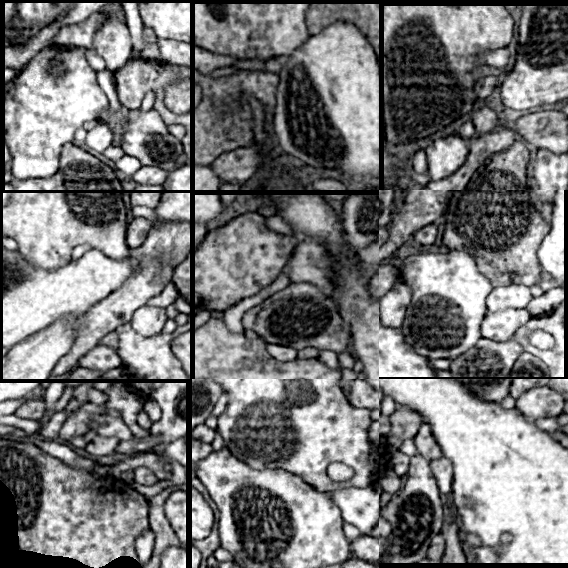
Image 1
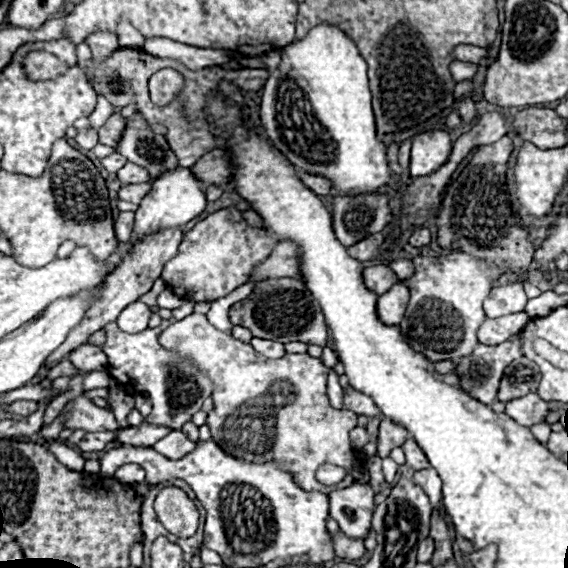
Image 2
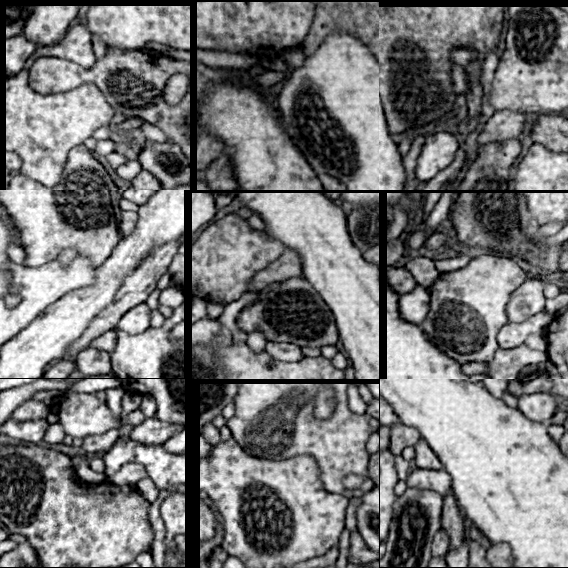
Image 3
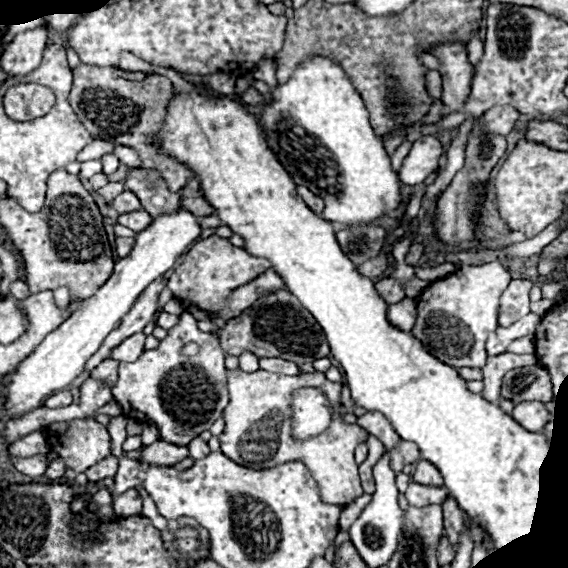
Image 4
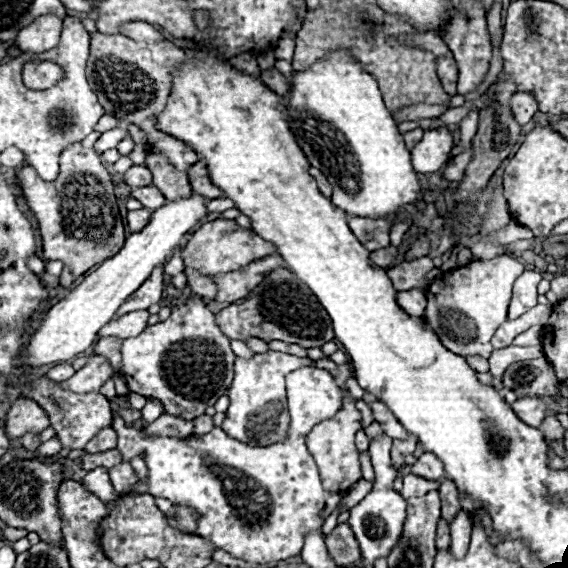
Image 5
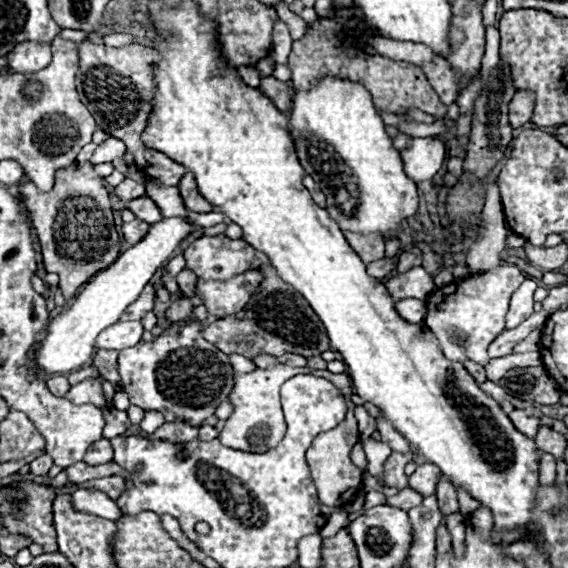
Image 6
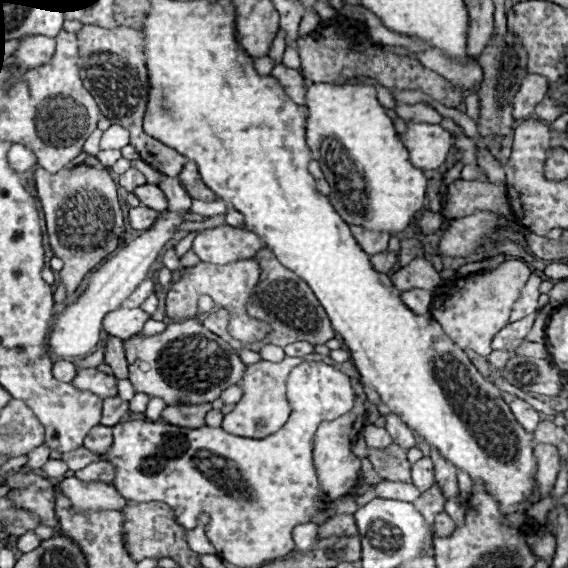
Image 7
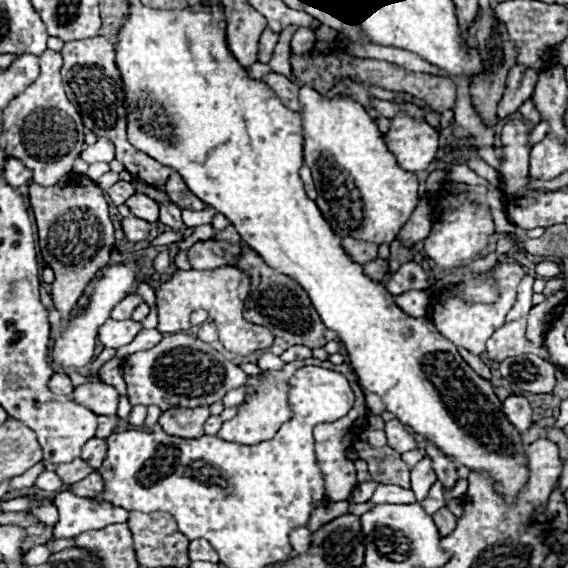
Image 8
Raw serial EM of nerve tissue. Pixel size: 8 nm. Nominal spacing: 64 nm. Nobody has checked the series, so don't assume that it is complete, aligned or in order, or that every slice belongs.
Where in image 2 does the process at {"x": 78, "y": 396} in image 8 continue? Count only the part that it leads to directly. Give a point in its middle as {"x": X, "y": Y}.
{"x": 88, "y": 358}

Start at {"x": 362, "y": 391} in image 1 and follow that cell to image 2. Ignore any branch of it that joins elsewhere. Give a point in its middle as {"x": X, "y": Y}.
{"x": 354, "y": 400}

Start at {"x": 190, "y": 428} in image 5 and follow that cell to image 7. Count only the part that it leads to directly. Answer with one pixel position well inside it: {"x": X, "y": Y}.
{"x": 186, "y": 416}

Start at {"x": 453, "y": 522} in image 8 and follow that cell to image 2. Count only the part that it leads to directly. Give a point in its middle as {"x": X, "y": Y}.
{"x": 425, "y": 554}

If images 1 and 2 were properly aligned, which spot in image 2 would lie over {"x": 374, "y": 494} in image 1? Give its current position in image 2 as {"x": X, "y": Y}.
{"x": 361, "y": 495}

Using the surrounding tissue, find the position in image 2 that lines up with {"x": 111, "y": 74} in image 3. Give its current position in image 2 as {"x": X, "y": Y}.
{"x": 97, "y": 68}

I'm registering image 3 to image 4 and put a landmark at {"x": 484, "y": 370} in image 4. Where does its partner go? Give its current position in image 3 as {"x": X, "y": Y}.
{"x": 497, "y": 364}

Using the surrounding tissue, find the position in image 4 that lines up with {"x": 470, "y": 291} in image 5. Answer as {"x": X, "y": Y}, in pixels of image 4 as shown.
{"x": 462, "y": 301}

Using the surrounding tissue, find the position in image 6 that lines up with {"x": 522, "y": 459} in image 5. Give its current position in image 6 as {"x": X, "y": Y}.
{"x": 520, "y": 467}

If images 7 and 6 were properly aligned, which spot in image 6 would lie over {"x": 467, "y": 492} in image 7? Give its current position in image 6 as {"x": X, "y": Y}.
{"x": 465, "y": 501}

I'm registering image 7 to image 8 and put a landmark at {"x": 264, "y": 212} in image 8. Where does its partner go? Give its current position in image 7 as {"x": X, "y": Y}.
{"x": 274, "y": 205}

